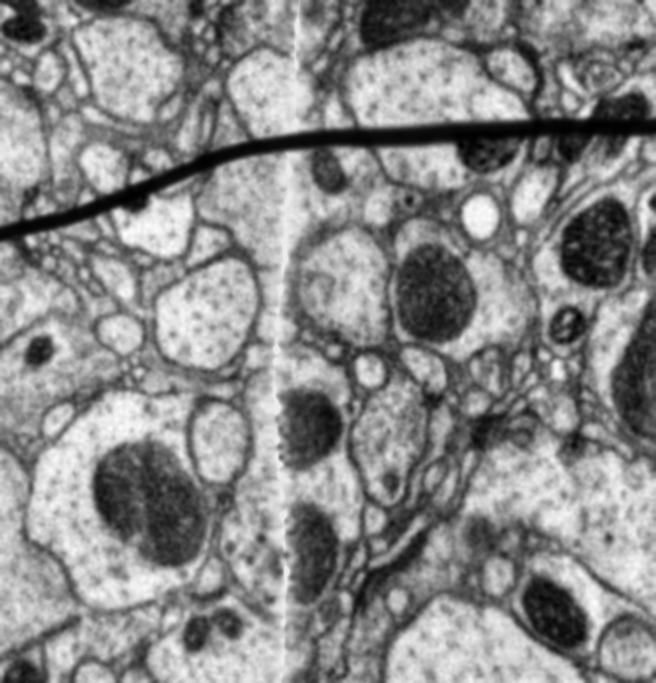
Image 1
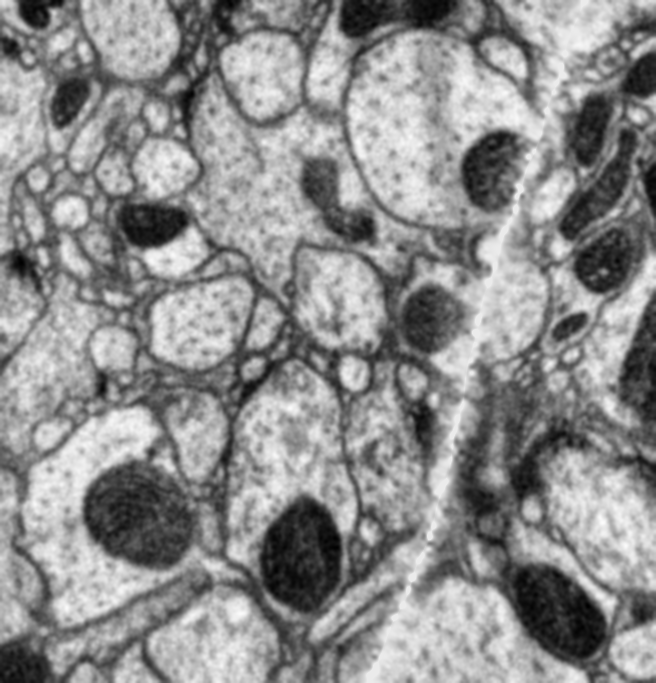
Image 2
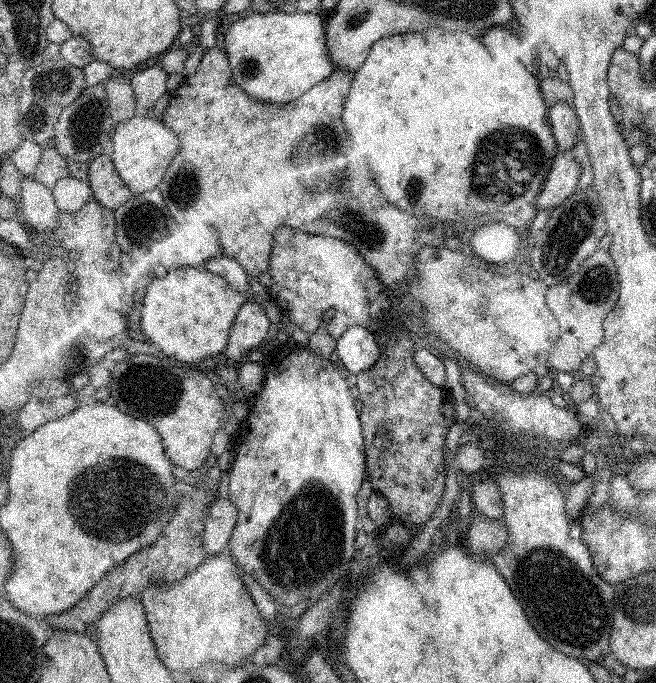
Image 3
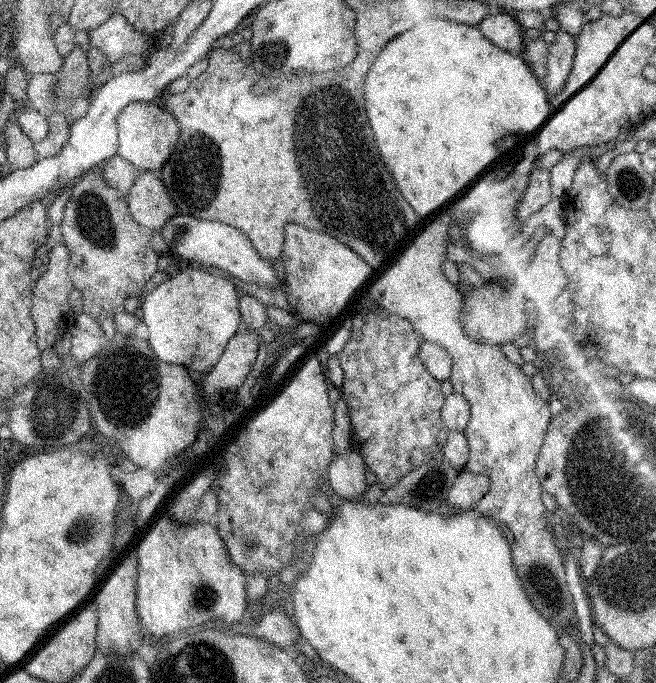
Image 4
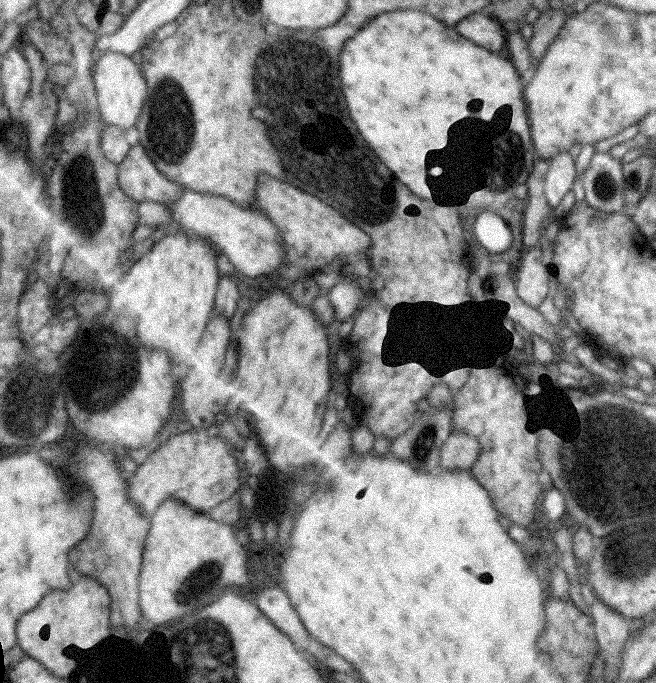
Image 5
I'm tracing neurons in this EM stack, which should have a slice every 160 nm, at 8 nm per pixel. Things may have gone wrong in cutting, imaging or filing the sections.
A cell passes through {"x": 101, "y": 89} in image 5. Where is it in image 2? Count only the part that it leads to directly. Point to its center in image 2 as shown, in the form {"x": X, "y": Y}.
{"x": 163, "y": 167}

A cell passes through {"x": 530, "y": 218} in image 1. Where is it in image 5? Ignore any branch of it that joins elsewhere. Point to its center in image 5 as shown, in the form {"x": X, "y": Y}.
{"x": 611, "y": 70}

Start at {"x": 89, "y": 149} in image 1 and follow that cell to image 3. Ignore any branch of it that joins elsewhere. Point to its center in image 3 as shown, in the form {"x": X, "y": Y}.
{"x": 107, "y": 186}

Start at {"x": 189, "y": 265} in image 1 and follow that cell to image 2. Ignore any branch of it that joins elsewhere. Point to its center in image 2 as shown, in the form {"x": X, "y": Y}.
{"x": 227, "y": 263}

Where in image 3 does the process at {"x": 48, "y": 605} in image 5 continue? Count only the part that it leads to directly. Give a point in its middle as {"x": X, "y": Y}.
{"x": 76, "y": 682}

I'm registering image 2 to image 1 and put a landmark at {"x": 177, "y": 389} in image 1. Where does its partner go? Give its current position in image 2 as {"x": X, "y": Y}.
{"x": 181, "y": 399}

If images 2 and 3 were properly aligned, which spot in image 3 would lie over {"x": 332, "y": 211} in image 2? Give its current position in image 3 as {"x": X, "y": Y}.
{"x": 329, "y": 202}

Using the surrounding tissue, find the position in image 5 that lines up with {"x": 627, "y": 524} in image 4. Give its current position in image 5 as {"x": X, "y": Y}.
{"x": 630, "y": 510}

